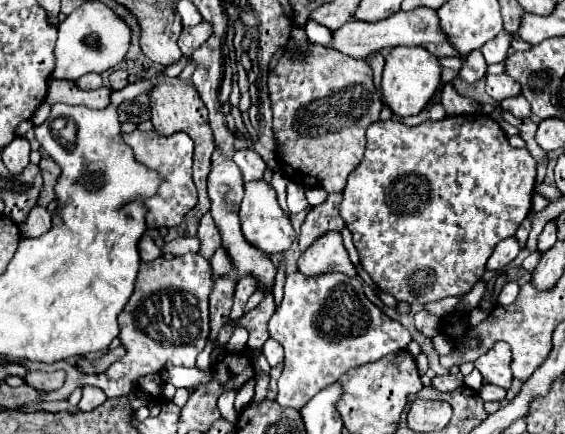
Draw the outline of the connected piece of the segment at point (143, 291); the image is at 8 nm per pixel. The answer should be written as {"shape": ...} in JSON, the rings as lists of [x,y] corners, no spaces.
{"shape":[[[184,254],[178,258],[172,258],[170,262],[166,258],[158,258],[154,262],[142,262],[140,264],[140,272],[138,272],[138,282],[136,282],[136,290],[130,298],[130,302],[126,304],[126,310],[118,316],[120,322],[120,344],[126,348],[126,356],[120,358],[118,362],[112,364],[112,368],[108,368],[102,374],[96,376],[84,376],[78,374],[76,368],[66,361],[58,361],[53,364],[45,364],[41,362],[27,361],[23,366],[30,371],[42,370],[51,372],[54,370],[66,370],[68,378],[66,384],[56,390],[56,392],[43,393],[40,401],[56,401],[64,400],[72,394],[74,388],[84,388],[84,386],[98,386],[106,392],[108,398],[114,396],[126,396],[132,392],[132,384],[136,378],[142,378],[150,372],[162,372],[168,364],[174,366],[196,366],[196,356],[204,350],[208,336],[210,336],[210,316],[208,316],[208,298],[210,292],[214,290],[214,274],[212,274],[212,266],[210,260],[206,260],[204,256],[198,254]]]}

